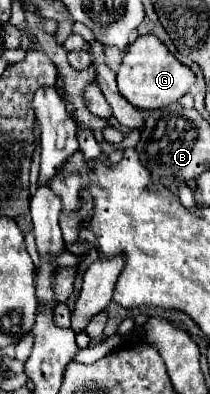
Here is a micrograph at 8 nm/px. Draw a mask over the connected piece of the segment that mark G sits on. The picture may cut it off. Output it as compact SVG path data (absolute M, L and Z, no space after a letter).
M152 34L138 36L138 40L128 46L128 50L122 58L122 66L118 70L120 94L134 108L140 108L140 110L156 110L156 108L174 104L188 92L188 88L192 84L194 84L194 72L190 68L186 68L184 64L180 64L168 52L168 48Z

